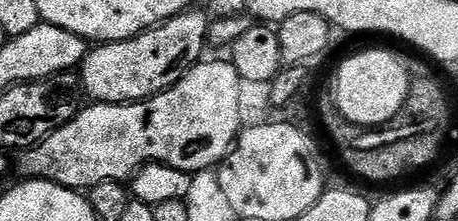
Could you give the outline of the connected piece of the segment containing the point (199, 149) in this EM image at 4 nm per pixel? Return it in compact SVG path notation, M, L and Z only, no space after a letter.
M202 60L192 66L174 86L144 102L86 105L66 126L48 134L38 146L22 150L16 155L16 177L21 180L41 178L44 182L54 182L69 190L87 192L100 182L128 183L141 167L148 166L150 162L161 162L164 166L186 170L191 175L196 175L197 170L209 170L213 165L214 169L225 161L242 129L241 89L243 83L232 61Z

